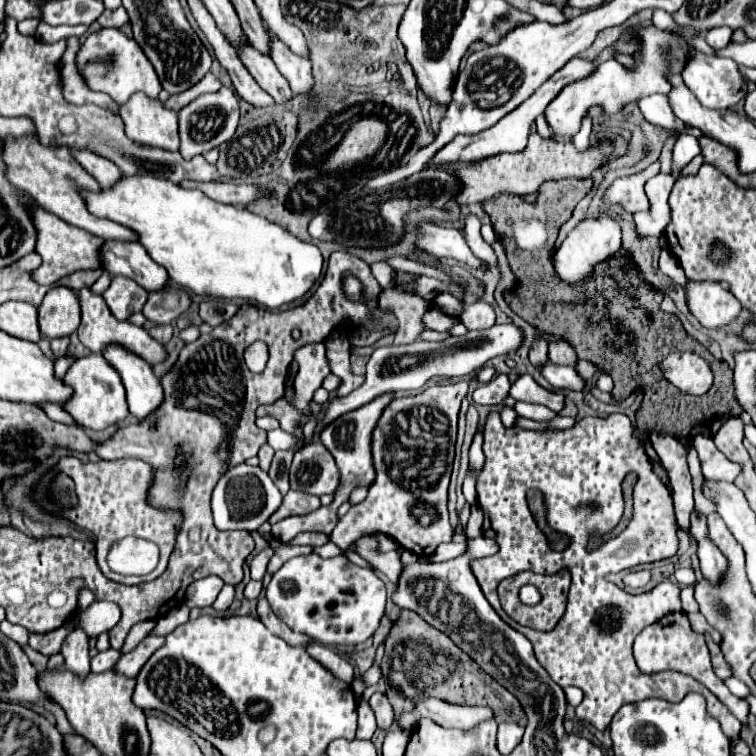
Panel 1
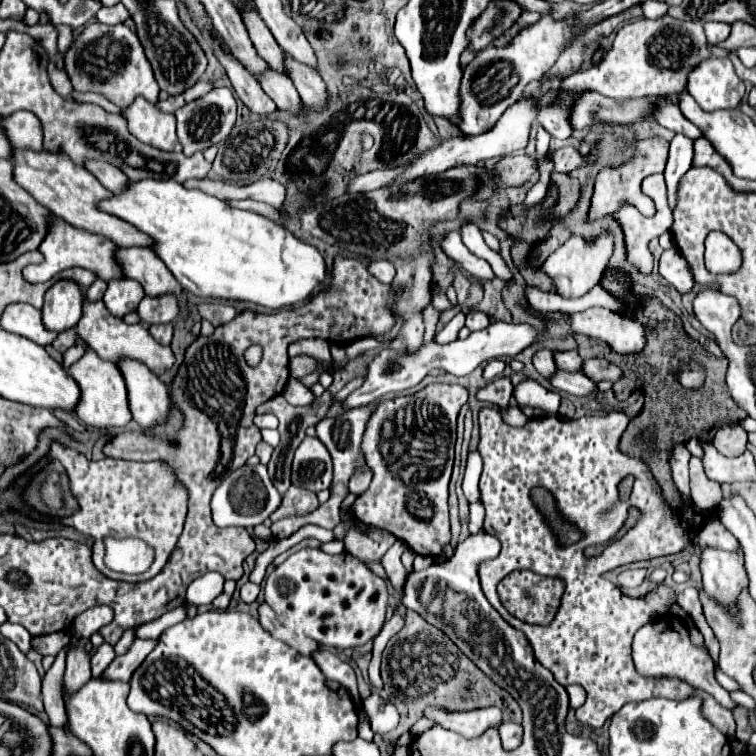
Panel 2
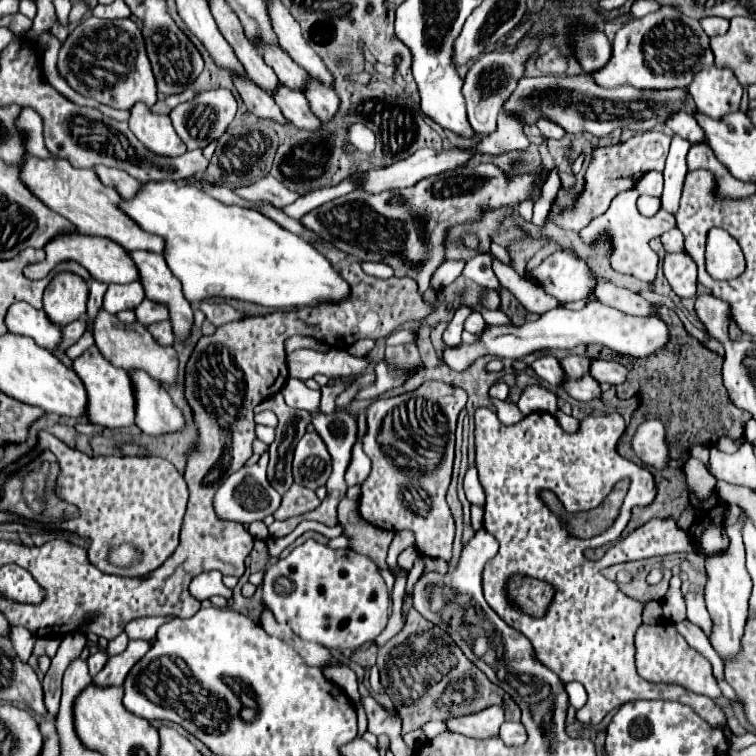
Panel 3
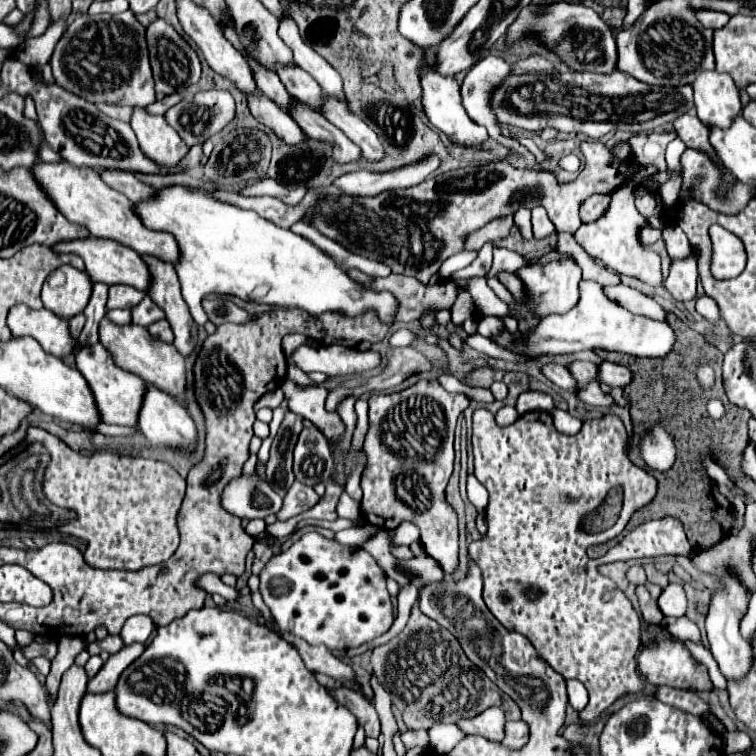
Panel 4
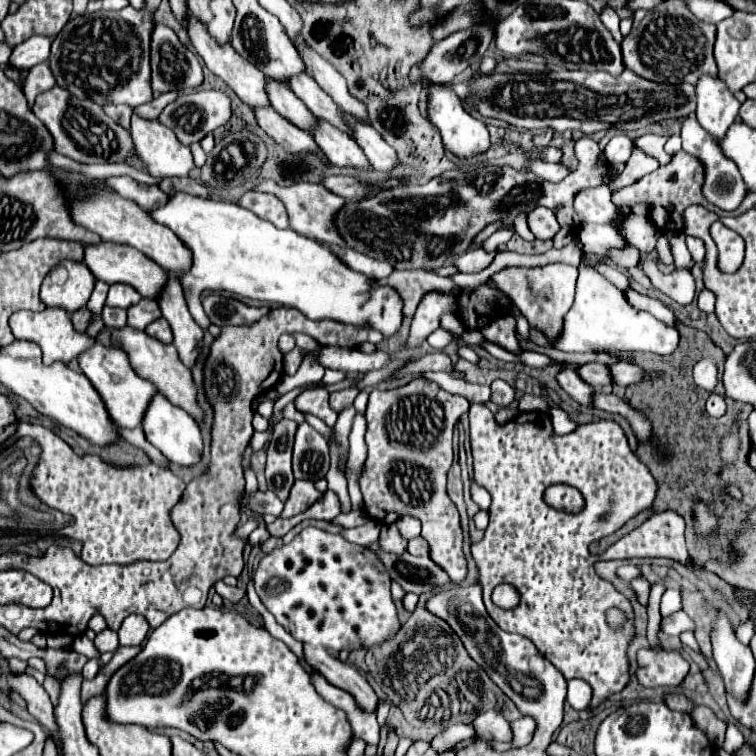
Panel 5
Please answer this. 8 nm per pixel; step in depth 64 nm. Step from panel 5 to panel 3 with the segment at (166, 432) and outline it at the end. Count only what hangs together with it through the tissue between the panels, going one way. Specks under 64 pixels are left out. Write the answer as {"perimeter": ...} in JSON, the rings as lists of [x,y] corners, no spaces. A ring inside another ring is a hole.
{"perimeter":[[[130,370],[136,402],[136,426],[144,434],[166,434],[184,428],[184,416],[162,384],[142,370]]]}

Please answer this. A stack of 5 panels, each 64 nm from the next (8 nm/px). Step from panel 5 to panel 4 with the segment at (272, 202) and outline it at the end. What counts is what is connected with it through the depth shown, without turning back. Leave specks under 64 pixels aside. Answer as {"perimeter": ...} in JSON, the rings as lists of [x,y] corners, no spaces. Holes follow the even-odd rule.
{"perimeter":[[[330,186],[330,188],[314,188],[312,192],[306,194],[306,198],[298,204],[298,206],[288,206],[272,196],[262,196],[262,198],[242,198],[240,194],[234,194],[234,192],[218,192],[214,194],[216,198],[220,198],[222,202],[230,202],[230,204],[236,204],[240,208],[248,208],[248,210],[254,210],[258,212],[262,218],[266,220],[272,220],[274,224],[282,226],[282,228],[290,228],[294,222],[302,220],[304,212],[308,212],[308,208],[312,204],[318,202],[316,196],[338,196],[342,190],[338,190],[336,186]]]}

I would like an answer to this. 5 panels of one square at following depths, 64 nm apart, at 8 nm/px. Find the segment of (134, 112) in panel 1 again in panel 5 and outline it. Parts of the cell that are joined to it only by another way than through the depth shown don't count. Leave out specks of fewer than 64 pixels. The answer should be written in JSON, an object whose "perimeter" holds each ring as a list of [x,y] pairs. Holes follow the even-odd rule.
{"perimeter":[[[132,114],[130,130],[136,152],[152,176],[188,176],[194,168],[190,148],[158,120]]]}

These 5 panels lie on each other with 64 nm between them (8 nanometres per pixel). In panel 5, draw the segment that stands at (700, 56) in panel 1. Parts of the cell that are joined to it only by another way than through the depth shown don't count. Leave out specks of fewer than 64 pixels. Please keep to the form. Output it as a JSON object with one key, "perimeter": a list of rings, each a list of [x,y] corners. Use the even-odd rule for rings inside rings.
{"perimeter":[[[702,74],[696,84],[696,98],[696,116],[700,126],[708,130],[712,138],[724,138],[726,130],[736,120],[740,110],[740,102],[736,100],[736,96],[728,90],[722,78]]]}

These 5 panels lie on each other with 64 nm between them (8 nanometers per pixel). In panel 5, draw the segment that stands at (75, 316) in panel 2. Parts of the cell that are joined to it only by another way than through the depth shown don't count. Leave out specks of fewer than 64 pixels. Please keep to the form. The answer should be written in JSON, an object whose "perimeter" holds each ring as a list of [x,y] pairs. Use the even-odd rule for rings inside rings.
{"perimeter":[[[64,260],[62,266],[68,270],[66,284],[54,286],[50,278],[46,278],[42,284],[40,298],[48,308],[62,308],[68,314],[72,314],[72,310],[86,306],[96,280],[86,264]]]}

